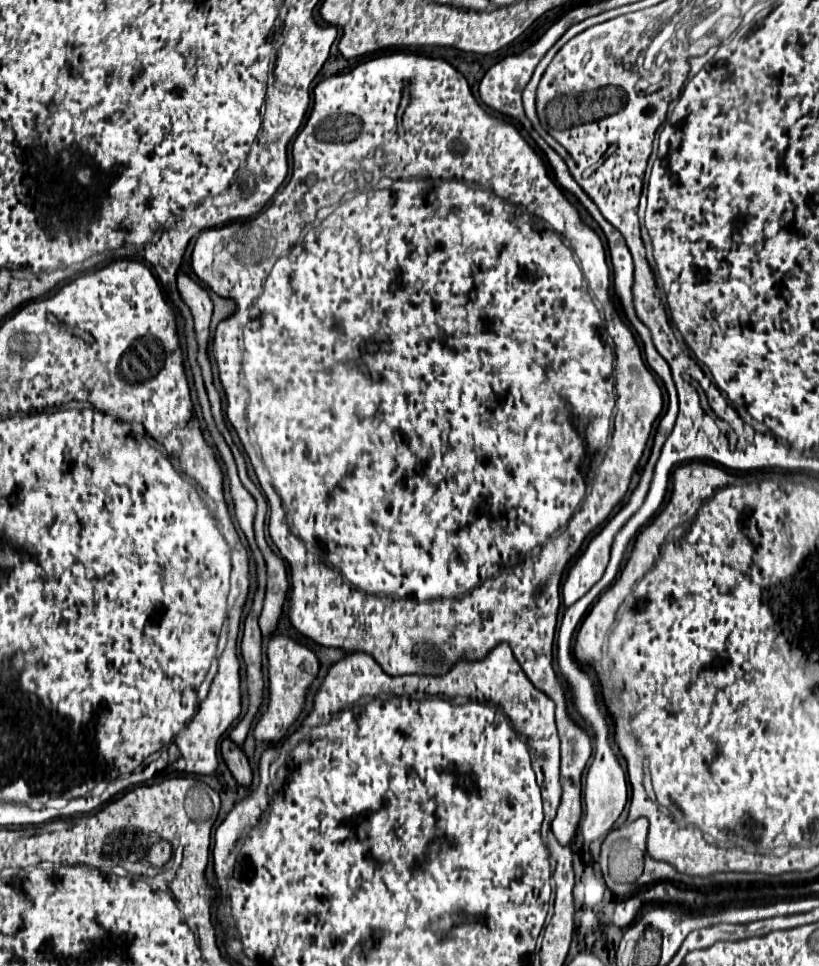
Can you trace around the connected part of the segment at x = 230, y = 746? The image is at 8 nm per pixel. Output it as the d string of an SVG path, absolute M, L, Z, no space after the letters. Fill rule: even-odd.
M224 739L222 741L222 757L224 757L228 769L232 771L234 779L238 781L238 785L250 787L252 785L252 769L250 769L250 763L248 763L244 751L238 745L234 745L230 739Z

